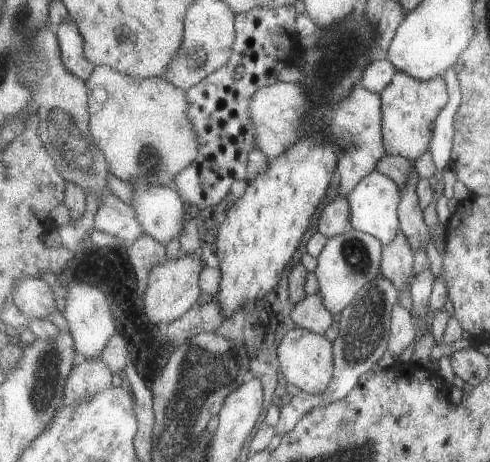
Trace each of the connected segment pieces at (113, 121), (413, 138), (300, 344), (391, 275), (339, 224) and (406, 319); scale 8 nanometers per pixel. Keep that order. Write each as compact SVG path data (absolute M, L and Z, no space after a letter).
M97 65L86 85L90 94L90 129L114 176L128 183L138 181L142 185L175 188L178 174L198 158L200 151L198 134L190 119L187 92L163 77L126 75L107 65Z
M397 71L391 84L385 87L381 96L386 152L389 155L408 158L412 162L421 162L421 158L430 150L439 110L443 110L449 104L445 78L439 75L430 81L422 81L409 76L406 72Z
M297 326L285 335L277 355L285 379L301 391L313 395L321 394L327 391L333 382L336 369L334 344L327 340L325 335Z
M398 231L398 235L390 245L384 245L382 250L381 276L387 277L399 290L405 290L407 286L412 286L415 272L413 272L413 262L415 251L411 246L406 234Z
M341 195L325 202L316 218L318 230L329 239L343 234L350 227L351 210L349 198Z
M397 303L392 312L391 333L389 335L388 350L391 356L402 356L405 348L409 348L416 341L418 330L413 325L413 314Z

